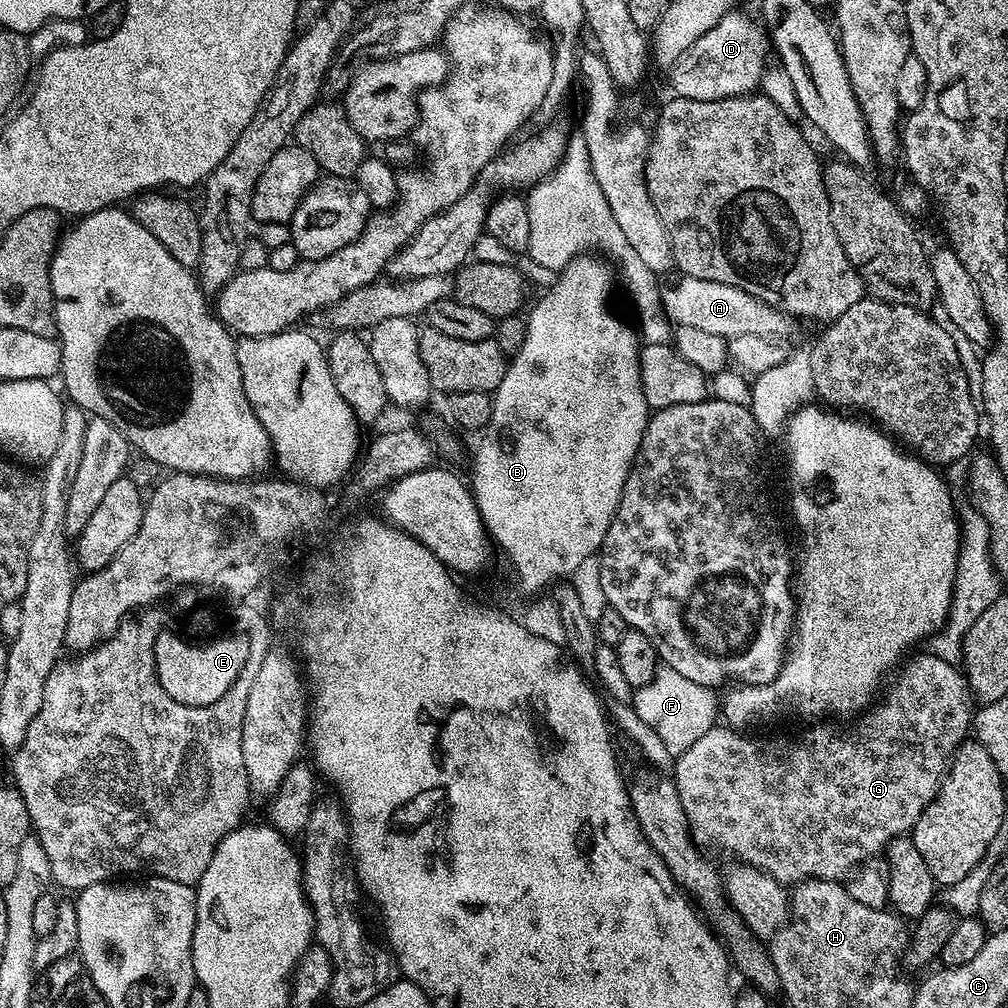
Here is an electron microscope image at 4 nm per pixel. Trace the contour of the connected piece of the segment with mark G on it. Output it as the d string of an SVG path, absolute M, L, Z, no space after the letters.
M931 654L915 656L913 655L895 673L894 679L887 685L887 688L889 687L888 693L886 693L886 688L883 695L857 719L861 720L849 732L835 732L832 728L812 728L801 740L787 740L786 737L780 736L776 741L772 741L755 740L752 736L744 736L748 734L735 728L715 726L694 742L685 753L675 757L674 783L682 810L686 814L686 822L692 835L692 841L696 843L696 847L701 850L717 848L718 851L733 856L733 861L748 864L751 868L757 868L770 874L780 884L795 886L801 880L808 879L843 881L845 878L851 877L860 865L875 861L876 855L879 852L881 855L887 849L890 841L911 833L922 810L926 810L926 806L939 792L941 781L952 763L953 756L956 755L957 748L965 743L967 736L964 735L967 732L969 735L974 724L974 708L973 705L968 705L970 689L965 673L957 665L946 662L937 656Z

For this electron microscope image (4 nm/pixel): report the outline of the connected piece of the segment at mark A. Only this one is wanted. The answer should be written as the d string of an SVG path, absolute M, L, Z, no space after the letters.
M681 275L680 280L660 288L662 310L675 327L691 326L705 333L716 334L726 341L738 338L738 334L793 335L797 321L784 312L738 290L738 286L726 286L726 282L710 282L706 278Z

